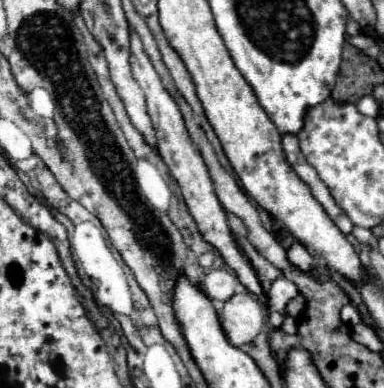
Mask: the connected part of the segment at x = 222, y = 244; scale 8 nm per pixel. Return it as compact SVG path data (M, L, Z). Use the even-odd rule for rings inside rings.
M131 30L131 70L133 70L133 78L139 82L139 86L145 92L147 110L149 110L149 116L151 116L151 122L153 122L153 128L155 128L155 134L157 134L157 150L163 156L163 160L165 160L171 176L179 184L181 194L185 198L185 204L189 206L189 212L193 214L193 218L195 218L195 222L197 222L203 238L219 250L219 254L235 270L239 282L249 292L253 292L259 298L265 296L265 290L263 290L261 282L257 280L257 274L255 274L253 266L249 262L245 262L243 256L241 256L241 252L237 250L235 238L233 238L231 228L229 228L229 222L227 222L227 214L225 214L221 202L217 202L217 194L213 194L213 182L209 178L209 172L205 170L205 162L203 162L201 154L197 154L197 148L193 146L191 138L189 138L189 134L185 130L183 116L181 116L175 100L163 88L163 84L159 80L159 74L155 72L149 56L143 50L143 44L141 44L139 36L137 36L137 32L133 32L133 30Z

